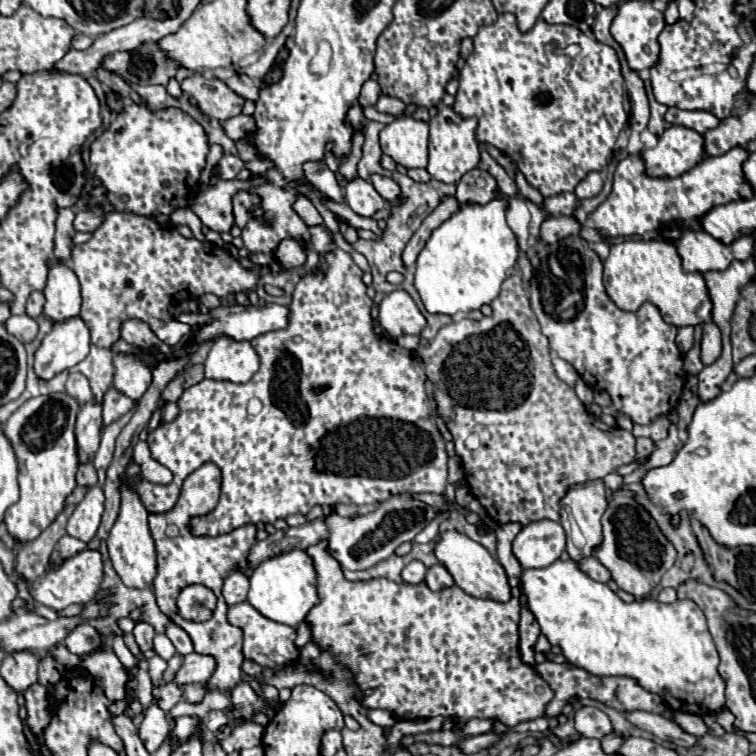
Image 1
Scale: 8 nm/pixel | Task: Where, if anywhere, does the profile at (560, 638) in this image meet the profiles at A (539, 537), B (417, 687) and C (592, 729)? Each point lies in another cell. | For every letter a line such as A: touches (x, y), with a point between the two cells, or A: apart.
A: touches (542, 567)
B: touches (520, 581)
C: apart

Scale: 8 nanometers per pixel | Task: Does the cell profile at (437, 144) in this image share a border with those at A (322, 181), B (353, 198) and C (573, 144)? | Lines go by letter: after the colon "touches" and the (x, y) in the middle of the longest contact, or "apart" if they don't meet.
A: apart
B: apart
C: touches (475, 127)

